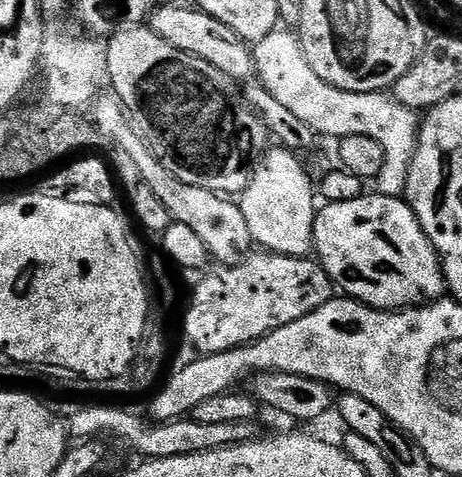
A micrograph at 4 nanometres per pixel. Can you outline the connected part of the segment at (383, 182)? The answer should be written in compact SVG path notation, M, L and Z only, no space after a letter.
M275 28L264 40L253 43L254 69L260 85L267 90L289 112L309 124L334 122L339 139L348 136L372 136L376 144L384 148L384 168L380 168L376 179L377 193L389 198L402 198L408 184L408 168L418 142L420 118L415 111L404 108L385 93L353 94L335 90L308 64L304 56L302 41L297 33L286 28Z

